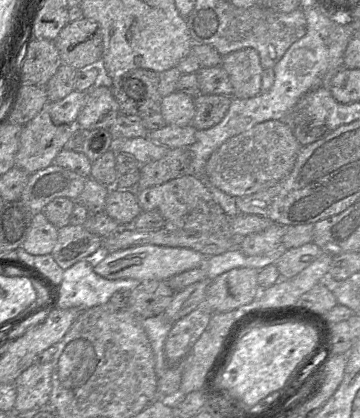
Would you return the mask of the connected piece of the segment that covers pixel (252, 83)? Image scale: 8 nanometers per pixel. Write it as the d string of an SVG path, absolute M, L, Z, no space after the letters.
M253 48L237 50L222 56L221 66L233 87L232 98L252 98L260 94L263 67Z

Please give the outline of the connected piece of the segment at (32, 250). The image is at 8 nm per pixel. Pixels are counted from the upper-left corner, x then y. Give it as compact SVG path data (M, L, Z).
M37 213L22 248L30 255L50 255L57 242L58 229L52 225L44 213Z

